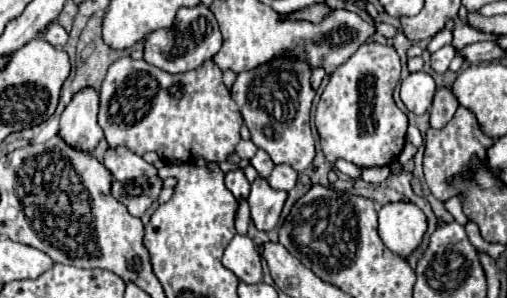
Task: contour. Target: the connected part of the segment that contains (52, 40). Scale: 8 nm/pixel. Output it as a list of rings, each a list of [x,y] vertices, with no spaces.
[[[57,22],[49,24],[49,28],[47,28],[47,32],[45,32],[45,40],[47,40],[51,46],[63,48],[65,42],[67,42],[67,38],[69,38],[69,34],[67,34]]]

